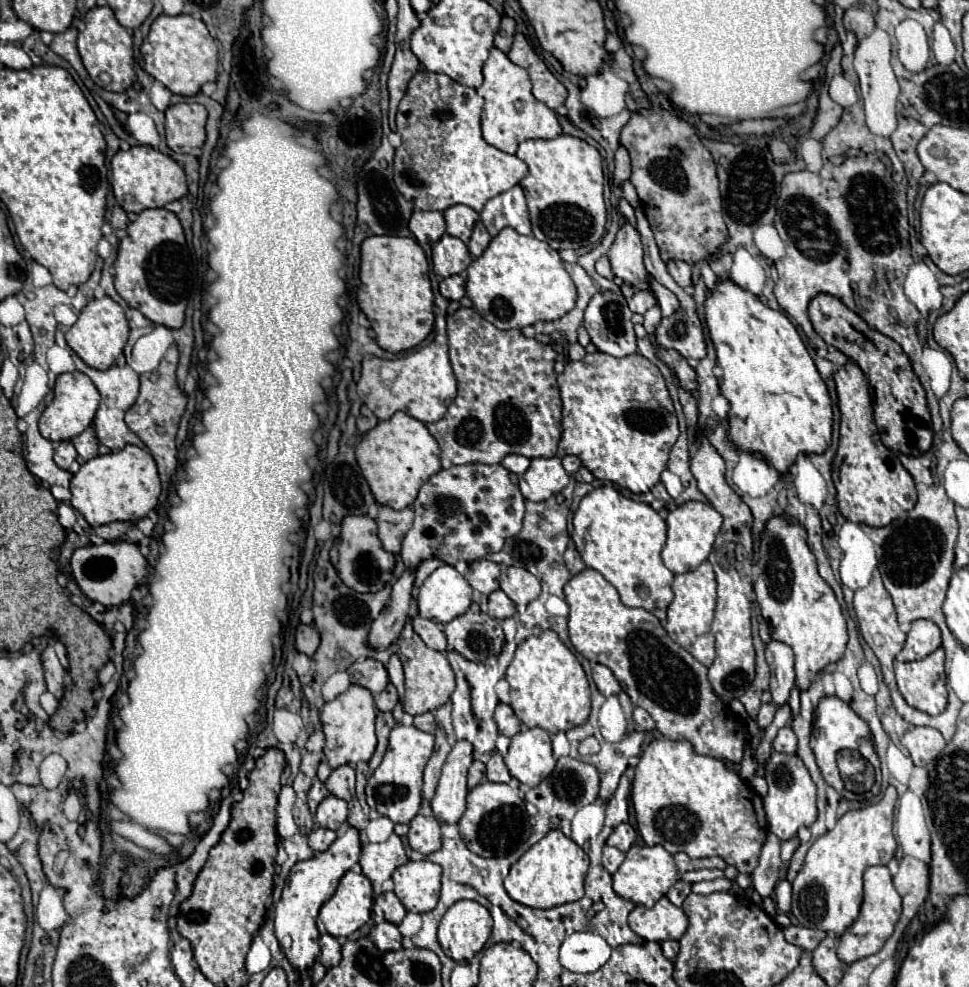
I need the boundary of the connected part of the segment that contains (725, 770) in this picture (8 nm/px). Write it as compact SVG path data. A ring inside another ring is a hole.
M654 739L644 749L632 781L632 803L638 831L646 845L662 845L672 855L682 851L692 859L722 857L726 865L734 865L740 873L752 873L756 869L760 849L766 841L766 813L762 807L762 797L740 779L738 771L730 763L708 755L698 755L690 741Z

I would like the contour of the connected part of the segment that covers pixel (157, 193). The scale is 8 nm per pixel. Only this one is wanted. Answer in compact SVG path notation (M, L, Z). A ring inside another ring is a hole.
M130 147L128 151L118 151L112 159L112 191L114 191L114 197L118 201L118 205L128 211L128 213L140 213L144 209L150 209L150 207L164 207L166 203L170 201L176 201L176 199L182 199L186 193L188 193L188 185L186 185L186 175L184 175L184 169L168 155L152 149L152 147Z

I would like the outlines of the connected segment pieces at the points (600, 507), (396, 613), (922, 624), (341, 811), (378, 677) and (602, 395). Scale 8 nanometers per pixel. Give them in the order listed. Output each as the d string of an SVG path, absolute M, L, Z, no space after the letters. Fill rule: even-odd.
M602 485L580 501L572 525L572 541L586 567L600 571L604 579L616 587L624 605L646 611L668 609L674 597L670 587L674 573L666 569L660 557L666 545L666 523L650 505L632 501L614 487Z
M406 569L392 587L390 605L380 613L380 617L370 627L370 633L368 633L370 649L382 651L400 637L400 633L406 625L406 619L408 619L408 605L412 599L412 583L414 583L414 571Z
M918 619L912 623L912 629L906 637L904 649L898 653L898 661L918 661L924 659L928 653L940 647L940 629L928 621L928 619Z
M328 795L316 811L316 823L320 827L338 831L348 819L348 803L344 799L338 799L334 795Z
M362 659L348 667L348 673L352 677L354 685L360 685L372 693L380 693L388 685L388 673L382 663L374 659Z
M596 351L580 361L566 363L566 369L556 375L556 381L562 397L562 439L558 443L558 457L576 455L596 479L610 481L636 495L648 493L660 481L660 473L668 463L668 453L680 433L660 369L640 353L616 359Z

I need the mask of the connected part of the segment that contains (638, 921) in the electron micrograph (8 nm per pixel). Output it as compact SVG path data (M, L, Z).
M662 897L652 909L644 905L636 905L636 909L628 915L630 929L646 941L668 941L680 939L688 929L688 917L676 905L672 905L666 897Z

